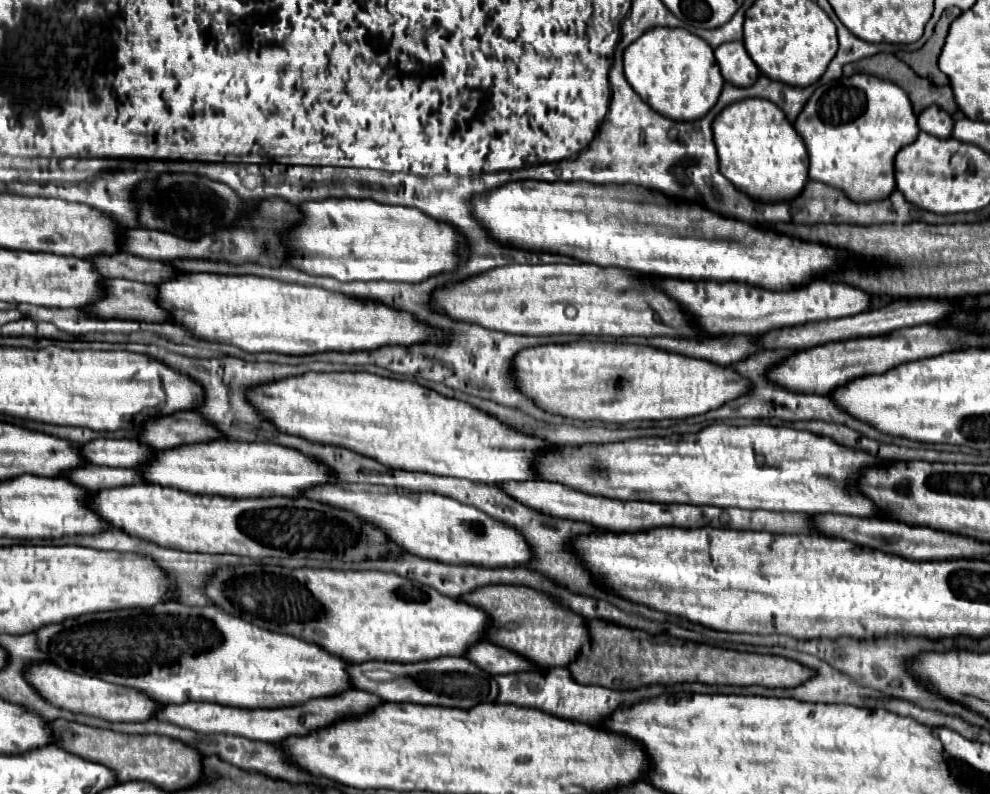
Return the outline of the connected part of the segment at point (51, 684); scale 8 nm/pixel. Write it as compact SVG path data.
M43 662L43 664L29 668L25 672L25 678L41 696L45 696L55 706L71 710L71 712L81 712L81 714L105 718L111 722L151 720L163 708L161 702L149 700L149 696L145 696L145 692L137 692L135 688L121 688L117 684L97 680L95 676L81 676L81 674L63 670L61 666L57 666L53 662Z

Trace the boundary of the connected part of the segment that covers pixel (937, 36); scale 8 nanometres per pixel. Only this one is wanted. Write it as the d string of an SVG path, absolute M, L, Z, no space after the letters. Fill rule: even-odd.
M947 8L941 16L941 20L937 22L935 26L935 32L933 36L927 40L927 44L917 50L917 52L897 52L897 58L903 60L905 64L909 64L919 76L923 78L929 78L933 84L937 86L945 86L949 84L949 78L939 70L937 66L937 58L941 54L941 48L945 44L945 38L947 38L947 32L949 32L949 26L951 22L961 14L959 8Z

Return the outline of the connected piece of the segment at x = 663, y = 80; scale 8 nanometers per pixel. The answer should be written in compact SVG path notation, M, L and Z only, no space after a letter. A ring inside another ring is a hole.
M651 28L623 54L625 76L633 90L661 116L693 122L717 104L725 78L719 72L713 48L683 28Z

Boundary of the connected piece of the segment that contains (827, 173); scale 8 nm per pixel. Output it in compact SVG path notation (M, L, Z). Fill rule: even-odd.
M853 74L851 78L819 86L795 120L795 130L803 136L809 152L809 178L843 190L855 202L881 200L895 190L895 154L919 136L917 116L909 96L897 84L869 74Z

